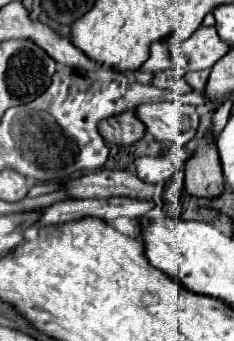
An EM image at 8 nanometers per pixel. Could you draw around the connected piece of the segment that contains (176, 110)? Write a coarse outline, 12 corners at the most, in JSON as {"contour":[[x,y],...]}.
{"contour":[[143,103],[137,115],[161,143],[185,145],[199,125],[195,107]]}

